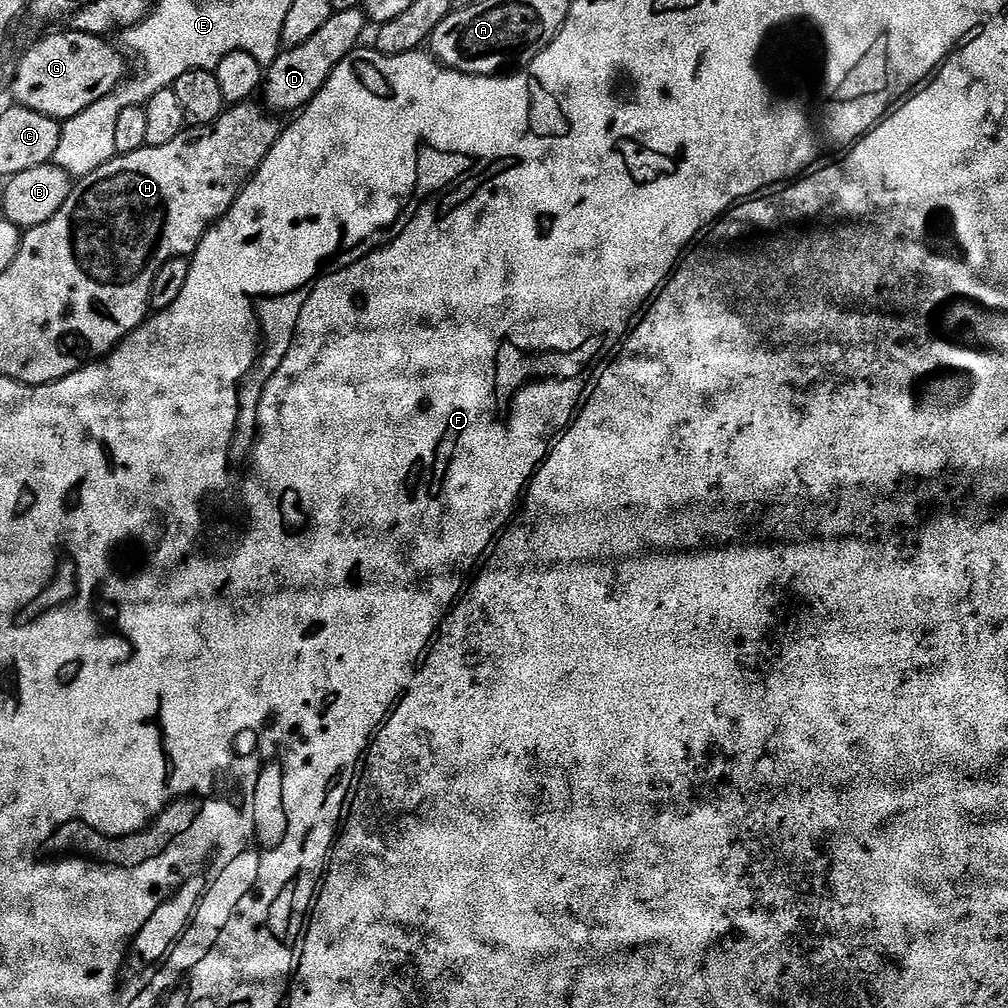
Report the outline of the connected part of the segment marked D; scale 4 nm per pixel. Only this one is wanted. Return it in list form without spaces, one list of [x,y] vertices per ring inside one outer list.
[[[360,8],[336,10],[333,11],[330,22],[326,22],[326,26],[322,26],[322,30],[314,34],[314,38],[306,38],[306,42],[293,48],[285,47],[276,61],[267,65],[266,75],[262,80],[263,103],[276,114],[295,113],[303,109],[305,104],[316,97],[332,68],[338,66],[342,58],[356,51],[361,43],[360,35],[364,32],[364,24],[366,25],[366,16]]]

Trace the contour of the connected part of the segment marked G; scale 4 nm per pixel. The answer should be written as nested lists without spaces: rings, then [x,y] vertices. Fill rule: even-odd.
[[[64,30],[64,32],[56,32],[53,36],[44,36],[20,61],[16,64],[16,73],[12,76],[12,96],[17,105],[30,110],[38,110],[38,114],[46,114],[51,120],[59,120],[61,122],[74,118],[82,110],[86,110],[90,106],[94,106],[94,102],[98,102],[102,97],[109,96],[116,88],[116,85],[125,79],[126,71],[124,72],[124,60],[116,53],[116,48],[112,44],[107,44],[108,40],[103,35],[91,36],[88,33],[74,32]]]

